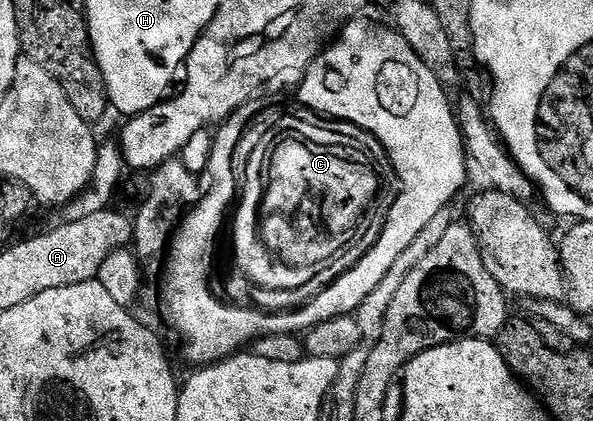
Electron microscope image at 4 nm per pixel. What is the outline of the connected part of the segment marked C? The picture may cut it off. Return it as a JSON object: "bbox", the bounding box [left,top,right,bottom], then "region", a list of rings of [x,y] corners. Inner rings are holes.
{"bbox":[163,20,468,366],"region":[[[363,20],[348,21],[334,40],[307,66],[307,78],[299,81],[297,88],[303,93],[303,101],[311,104],[311,109],[279,109],[279,105],[272,105],[265,111],[253,112],[255,114],[244,125],[244,114],[237,112],[222,122],[214,134],[211,158],[205,172],[205,192],[178,226],[173,237],[175,250],[166,254],[167,270],[163,273],[163,309],[167,312],[168,323],[179,332],[183,340],[183,353],[192,361],[192,366],[212,365],[215,361],[233,357],[244,347],[250,346],[256,337],[274,333],[299,335],[322,321],[354,314],[369,291],[373,291],[373,287],[377,287],[377,283],[389,275],[389,267],[393,267],[397,255],[401,255],[401,251],[405,251],[405,247],[417,239],[425,223],[429,223],[433,215],[448,208],[452,204],[451,200],[458,195],[459,188],[468,184],[467,153],[452,98],[447,98],[448,90],[394,28],[386,29],[375,21]],[[270,213],[272,249],[263,242],[263,233],[259,230],[259,220]],[[215,265],[223,269],[223,273],[215,273]]]}

